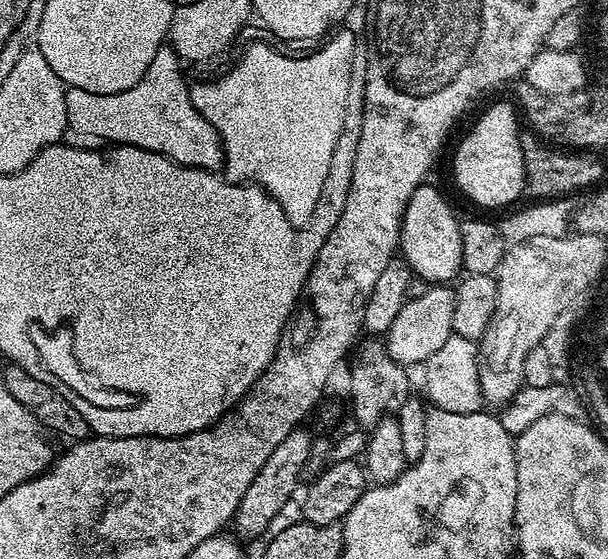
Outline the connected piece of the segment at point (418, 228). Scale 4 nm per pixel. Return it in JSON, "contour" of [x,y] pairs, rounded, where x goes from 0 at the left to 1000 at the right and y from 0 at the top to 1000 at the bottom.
{"contour":[[[694,329],[669,365],[666,385],[660,395],[656,454],[679,483],[684,496],[702,501],[709,508],[738,508],[745,504],[743,497],[750,499],[762,483],[758,472],[758,397],[745,385],[737,358],[715,335],[706,331]]]}

